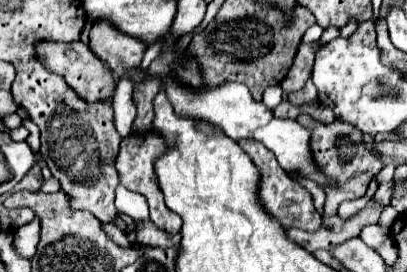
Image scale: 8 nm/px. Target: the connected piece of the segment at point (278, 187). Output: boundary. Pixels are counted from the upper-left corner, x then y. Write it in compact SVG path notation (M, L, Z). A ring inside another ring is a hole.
M239 140L241 148L251 156L251 160L257 164L257 168L261 170L261 190L259 196L263 200L263 206L283 224L283 226L297 226L301 230L307 232L315 232L321 226L321 216L317 214L315 206L313 206L313 196L297 182L293 182L283 168L277 164L275 156L271 150L267 150L263 144L259 144L257 140Z

